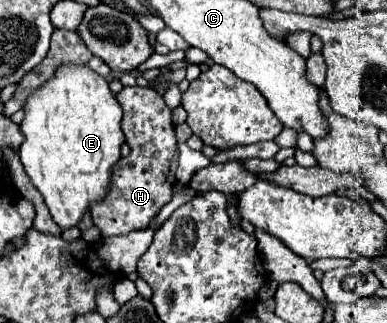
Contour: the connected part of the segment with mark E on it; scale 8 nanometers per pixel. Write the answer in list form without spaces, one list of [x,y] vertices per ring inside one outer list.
[[[62,65],[56,69],[52,79],[28,95],[24,103],[24,119],[20,123],[24,141],[18,155],[26,175],[42,193],[52,219],[62,229],[74,227],[90,209],[90,203],[104,197],[110,183],[110,167],[120,159],[120,145],[124,143],[120,121],[122,109],[110,93],[106,79],[88,65]]]

